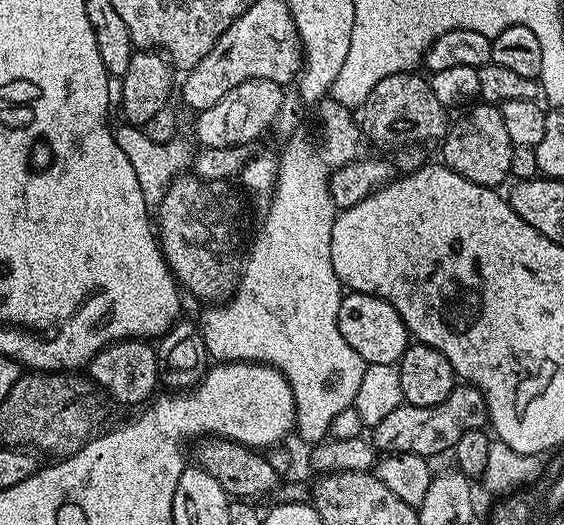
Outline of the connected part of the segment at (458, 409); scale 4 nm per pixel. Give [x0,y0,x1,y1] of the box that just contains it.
[373,383,488,459]

